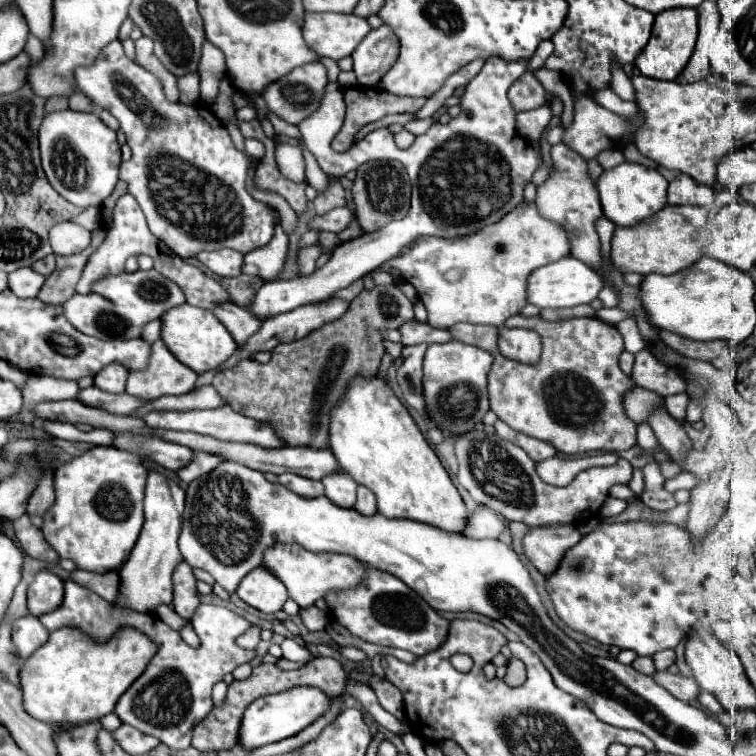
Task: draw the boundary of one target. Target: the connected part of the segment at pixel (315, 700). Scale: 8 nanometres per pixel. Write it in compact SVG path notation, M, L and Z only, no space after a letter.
M293 687L293 689L277 693L277 695L259 697L243 713L243 721L241 721L239 741L237 743L243 749L257 749L261 745L277 743L281 739L297 735L307 725L311 725L315 721L315 717L319 717L321 713L327 711L329 701L331 699L323 691L319 691L315 687Z

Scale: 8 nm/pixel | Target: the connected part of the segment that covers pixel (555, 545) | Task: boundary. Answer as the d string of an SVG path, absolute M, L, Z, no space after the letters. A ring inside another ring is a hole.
M551 525L551 527L535 527L525 539L525 555L527 559L543 573L555 573L557 565L561 565L561 557L565 549L577 545L581 539L575 525Z

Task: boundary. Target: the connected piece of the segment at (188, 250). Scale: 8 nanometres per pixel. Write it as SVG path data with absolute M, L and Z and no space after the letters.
M121 41L109 43L91 67L77 69L75 79L79 89L95 105L107 109L127 135L127 143L133 155L129 161L121 163L119 177L129 183L129 193L137 199L147 217L149 231L157 239L167 243L183 259L195 257L201 251L215 251L225 247L249 253L251 249L267 245L271 241L277 223L275 211L271 205L253 199L245 187L247 173L259 163L259 159L241 153L233 145L225 125L217 121L217 117L207 107L201 107L197 103L185 105L181 101L167 101L161 89L161 81L157 81L157 77L153 77L149 71L131 63L123 51Z

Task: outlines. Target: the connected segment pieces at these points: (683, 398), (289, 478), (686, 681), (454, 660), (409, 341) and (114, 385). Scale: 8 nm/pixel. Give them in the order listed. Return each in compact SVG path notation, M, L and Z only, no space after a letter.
M677 393L677 395L671 395L671 397L665 397L665 407L667 407L667 411L669 411L671 417L685 419L687 405L689 405L687 393Z
M267 473L265 477L267 477L269 481L273 481L273 483L285 485L287 489L291 489L293 493L297 493L297 495L301 495L301 497L319 497L319 495L325 493L321 481L305 479L305 477L299 477L299 475L293 475L293 473L283 473L283 475Z
M655 671L653 679L657 685L665 687L673 697L681 699L681 701L691 701L699 695L699 685L683 675L673 675L669 671Z
M456 654L451 657L450 661L455 669L463 673L469 672L473 664L472 659L465 654Z
M407 321L405 325L399 327L401 333L401 345L419 345L419 343L445 343L451 341L451 333L445 329L435 329L427 323L419 321Z
M107 365L105 371L95 375L95 385L103 387L103 391L109 393L125 393L125 381L127 371L121 369L121 365Z

